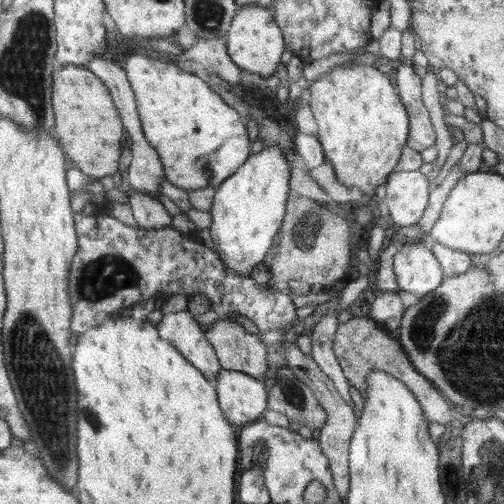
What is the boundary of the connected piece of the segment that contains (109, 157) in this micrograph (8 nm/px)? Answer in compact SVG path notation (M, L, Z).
M58 66L53 72L53 136L64 154L91 179L112 176L119 169L122 134L121 118L108 87L86 66Z

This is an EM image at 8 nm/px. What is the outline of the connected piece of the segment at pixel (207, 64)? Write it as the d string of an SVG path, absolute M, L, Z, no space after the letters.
M224 37L198 39L192 48L182 53L182 58L200 64L209 75L214 74L220 80L239 88L241 68L230 59Z

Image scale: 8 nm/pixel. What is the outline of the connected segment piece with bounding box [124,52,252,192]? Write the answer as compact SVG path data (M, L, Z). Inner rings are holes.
M132 54L124 66L135 94L146 140L159 154L164 176L182 190L217 189L250 156L250 140L240 115L198 76L171 62Z

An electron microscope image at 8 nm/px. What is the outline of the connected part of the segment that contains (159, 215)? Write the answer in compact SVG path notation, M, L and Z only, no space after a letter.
M140 191L129 193L129 203L138 227L159 229L171 224L173 217L156 196Z

